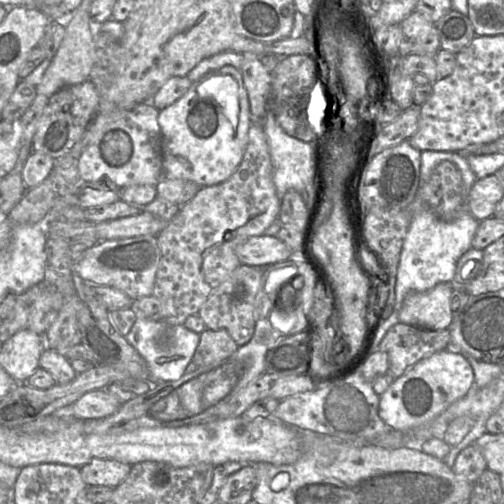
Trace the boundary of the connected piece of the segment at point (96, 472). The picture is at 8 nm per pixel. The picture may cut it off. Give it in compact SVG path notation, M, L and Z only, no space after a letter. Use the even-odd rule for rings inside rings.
M94 458L79 469L81 477L87 485L115 488L127 477L131 465L115 459Z

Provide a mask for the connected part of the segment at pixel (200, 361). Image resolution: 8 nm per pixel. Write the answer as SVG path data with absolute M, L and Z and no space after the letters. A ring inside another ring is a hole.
M205 329L200 334L200 341L192 360L198 367L222 362L232 356L238 347L226 330Z

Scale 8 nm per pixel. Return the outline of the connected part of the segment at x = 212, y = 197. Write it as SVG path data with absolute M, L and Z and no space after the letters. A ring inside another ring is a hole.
M253 120L244 156L235 172L222 183L201 187L157 236L161 259L152 295L161 302L165 322L183 325L189 316L198 313L212 290L241 265L235 253L236 248L253 236L264 235L265 230L278 220L280 204L281 199L273 183L273 165L267 138L260 121Z

